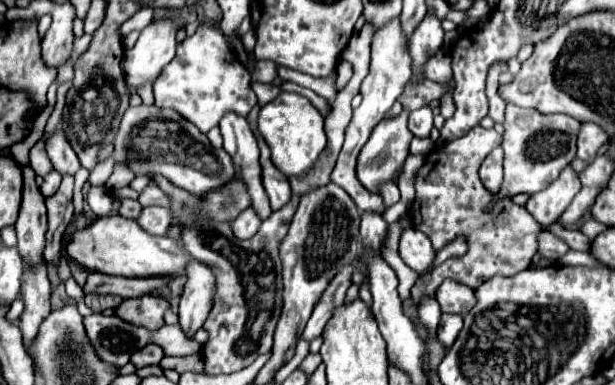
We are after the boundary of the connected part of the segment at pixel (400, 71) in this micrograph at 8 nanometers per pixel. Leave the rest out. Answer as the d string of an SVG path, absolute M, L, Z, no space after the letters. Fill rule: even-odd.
M400 19L390 21L390 25L382 27L374 39L372 39L372 63L370 63L370 73L366 75L366 79L362 81L362 103L358 109L354 109L354 117L350 121L350 125L346 127L346 139L342 145L342 151L338 155L336 167L332 171L332 183L340 185L342 189L346 189L346 193L350 193L350 197L354 199L354 203L358 205L360 211L376 211L382 213L384 211L384 203L382 199L364 189L362 183L356 177L356 163L358 163L358 153L364 147L364 143L368 141L372 129L386 117L386 113L392 109L394 101L404 93L406 83L412 77L412 69L410 69L410 55L406 51L406 39L402 37L402 29L400 29Z

